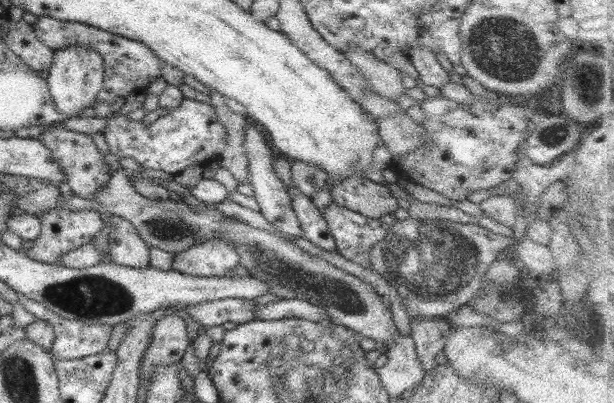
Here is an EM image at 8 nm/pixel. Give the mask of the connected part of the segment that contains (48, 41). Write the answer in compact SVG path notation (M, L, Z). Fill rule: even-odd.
M39 17L32 25L36 39L54 51L70 45L86 45L97 50L105 61L105 82L96 94L92 108L96 118L106 118L126 104L126 98L138 88L147 87L161 76L160 58L145 44L123 38L78 22L58 21L51 17Z

